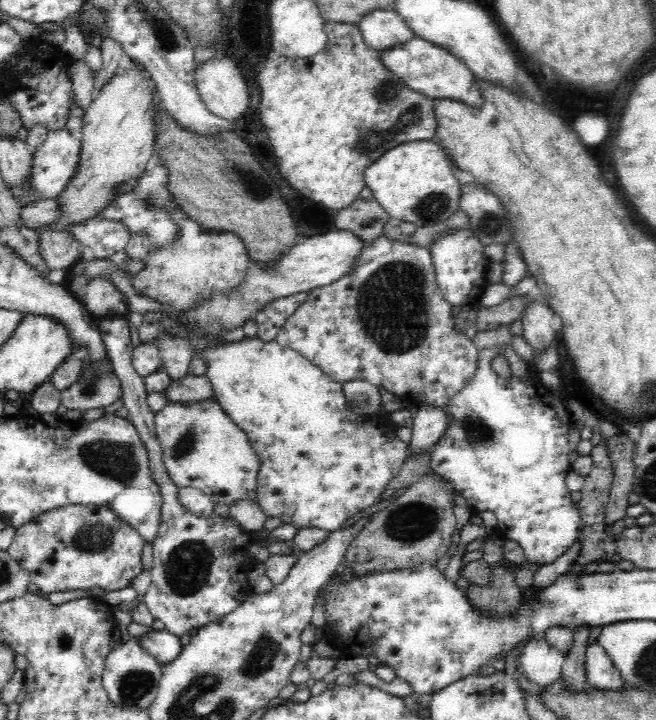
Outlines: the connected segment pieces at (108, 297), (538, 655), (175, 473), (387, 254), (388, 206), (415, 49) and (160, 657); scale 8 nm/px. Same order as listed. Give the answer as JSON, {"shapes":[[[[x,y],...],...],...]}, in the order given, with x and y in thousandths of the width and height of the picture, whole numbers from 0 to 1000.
{"shapes":[[[[143,385],[133,396],[131,408],[119,415],[145,443],[178,436],[174,426],[189,417],[189,410],[171,397],[162,385]]],[[[811,888],[800,894],[785,925],[785,946],[793,942],[808,944],[811,950],[841,954],[855,944],[855,933],[861,918],[861,908],[848,899],[838,897],[832,888]]],[[[326,551],[305,558],[258,558],[244,572],[236,574],[236,599],[247,624],[252,651],[271,678],[305,679],[325,699],[338,697],[348,703],[363,693],[390,694],[387,682],[392,674],[392,653],[398,642],[386,628],[372,599],[351,583]]],[[[578,326],[572,332],[552,336],[550,347],[540,360],[538,369],[532,379],[521,386],[512,388],[495,399],[485,399],[471,403],[468,415],[459,422],[445,439],[441,439],[428,453],[427,461],[421,465],[419,474],[431,482],[448,486],[453,492],[463,494],[473,503],[480,504],[505,526],[512,531],[526,532],[535,528],[556,528],[570,536],[582,536],[591,544],[608,550],[613,556],[625,560],[649,560],[655,564],[674,565],[678,558],[698,543],[706,540],[723,515],[727,513],[729,483],[710,465],[695,458],[695,442],[689,440],[689,424],[675,413],[665,392],[663,375],[657,363],[654,346],[634,340],[634,338],[610,336],[596,333],[587,326]]],[[[662,194],[619,197],[579,215],[573,225],[561,231],[555,238],[555,253],[596,306],[623,308],[636,315],[662,314],[683,307],[689,297],[701,292],[703,256],[689,243],[691,229],[683,214]]],[[[631,51],[622,58],[604,61],[581,71],[578,76],[587,96],[601,100],[604,107],[634,129],[645,129],[646,133],[662,139],[695,138],[700,142],[718,144],[720,149],[735,146],[732,125],[726,121],[720,99],[689,74],[665,64],[660,58]]],[[[230,872],[226,874],[226,881],[218,883],[218,899],[248,925],[271,914],[279,900],[273,883]]]]}

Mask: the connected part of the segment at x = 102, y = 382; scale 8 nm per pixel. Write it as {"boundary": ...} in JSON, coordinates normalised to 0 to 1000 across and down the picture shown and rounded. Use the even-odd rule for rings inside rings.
{"boundary":[[[162,493],[155,500],[128,499],[122,525],[93,543],[93,560],[107,569],[162,569],[186,550],[188,538],[171,501]]]}

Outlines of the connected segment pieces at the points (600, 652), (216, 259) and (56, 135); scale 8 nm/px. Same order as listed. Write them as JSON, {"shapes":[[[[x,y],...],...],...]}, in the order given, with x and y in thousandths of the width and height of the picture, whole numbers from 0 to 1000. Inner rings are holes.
{"shapes":[[[[909,890],[896,897],[892,908],[893,944],[901,957],[912,960],[951,960],[947,933]]],[[[320,322],[302,347],[280,342],[273,329],[252,343],[230,340],[226,356],[210,367],[213,375],[200,381],[200,393],[210,408],[274,431],[294,417],[311,415],[325,406],[352,404],[363,397],[381,361],[370,333],[352,322]]],[[[98,178],[76,182],[73,192],[63,199],[61,204],[47,213],[50,221],[49,231],[44,235],[44,247],[38,249],[37,254],[26,256],[24,261],[12,261],[18,263],[20,272],[23,272],[24,278],[34,286],[34,272],[37,268],[43,268],[46,283],[55,279],[73,278],[73,275],[87,275],[87,271],[99,263],[99,258],[105,254],[105,249],[116,239],[122,210],[123,197],[120,190],[113,192],[108,183]],[[23,265],[29,265],[29,271],[23,271]]]]}

